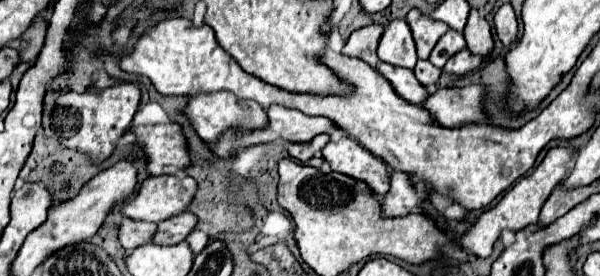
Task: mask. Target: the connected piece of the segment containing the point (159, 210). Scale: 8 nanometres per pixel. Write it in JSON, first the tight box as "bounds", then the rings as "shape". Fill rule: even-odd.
{"bounds":[122,176,198,222],"shape":[[[150,176],[140,186],[134,200],[122,208],[132,220],[162,222],[174,214],[182,214],[194,200],[198,182],[192,176]]]}

